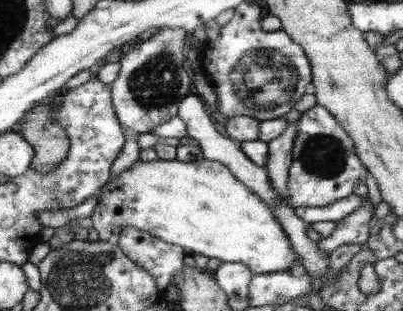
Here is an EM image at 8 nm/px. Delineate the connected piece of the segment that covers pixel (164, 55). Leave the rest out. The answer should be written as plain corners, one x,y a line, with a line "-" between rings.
160,28
160,31
149,39
137,41
124,49
120,59
121,69
117,79
110,84
112,103
120,122
138,133
149,133
160,123
167,122
179,114
180,102
193,89
193,74
187,67
188,53
186,37
188,31
183,28

